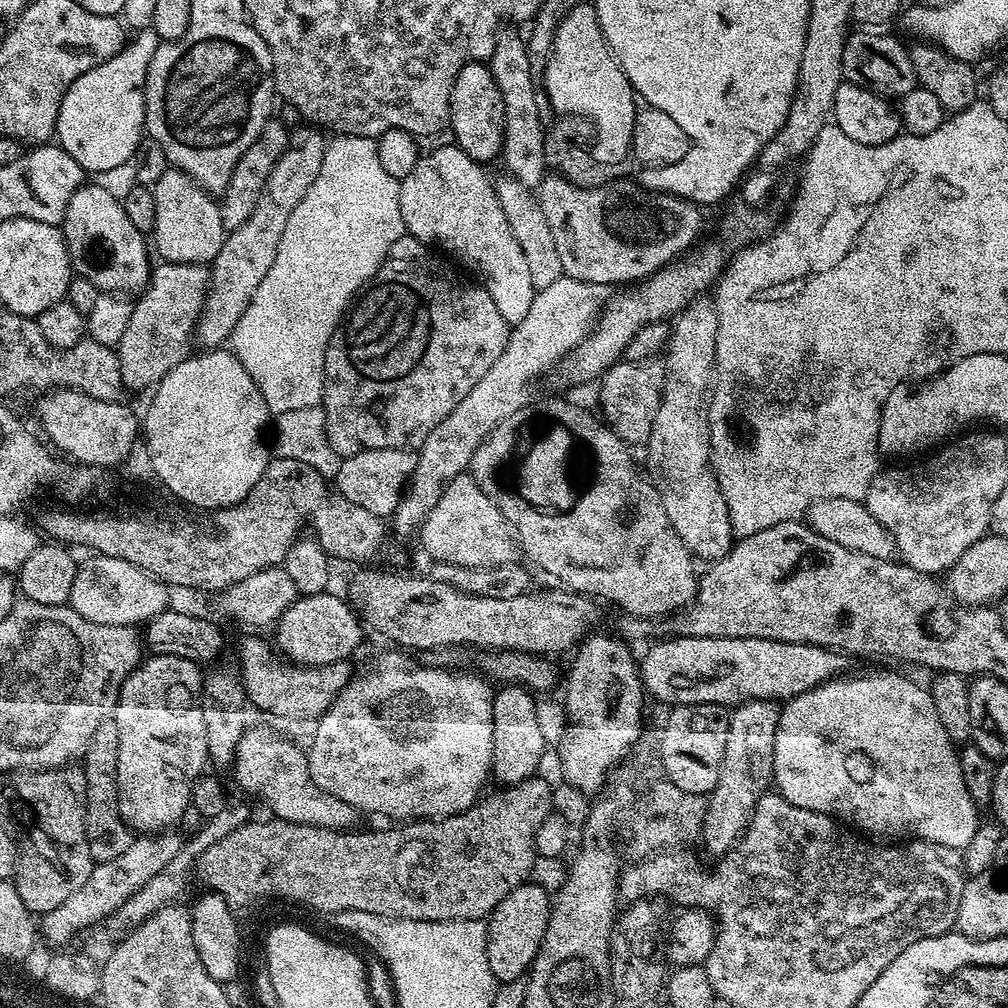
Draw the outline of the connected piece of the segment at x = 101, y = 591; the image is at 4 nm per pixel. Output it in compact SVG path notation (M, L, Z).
M99 554L89 557L85 564L83 561L77 567L74 590L70 590L68 599L70 607L82 614L82 618L90 618L90 622L102 622L106 626L140 626L158 614L169 611L169 585L134 566L134 562Z

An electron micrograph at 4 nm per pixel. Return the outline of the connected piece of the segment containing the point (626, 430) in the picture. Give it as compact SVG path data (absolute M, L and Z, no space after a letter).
M656 358L634 361L621 359L605 370L599 384L601 408L599 411L602 413L604 423L625 444L629 446L643 445L650 434L654 414L658 414L658 406L662 398L662 390L664 389L663 363Z

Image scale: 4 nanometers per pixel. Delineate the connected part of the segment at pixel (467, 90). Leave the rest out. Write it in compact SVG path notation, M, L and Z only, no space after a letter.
M477 62L462 66L462 70L454 78L454 90L450 90L450 114L448 115L450 131L455 140L455 147L464 151L471 160L477 164L487 165L487 160L492 160L501 155L504 150L504 99L498 94L498 82L494 82L492 72L487 63Z

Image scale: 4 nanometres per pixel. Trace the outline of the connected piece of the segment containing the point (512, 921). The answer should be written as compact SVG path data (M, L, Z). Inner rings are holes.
M525 882L519 884L498 906L494 906L492 915L487 917L488 937L486 938L486 958L490 962L490 970L498 982L507 982L510 980L519 980L531 969L534 958L542 946L542 938L546 934L548 925L548 913L550 911L550 892L547 892L540 884Z

